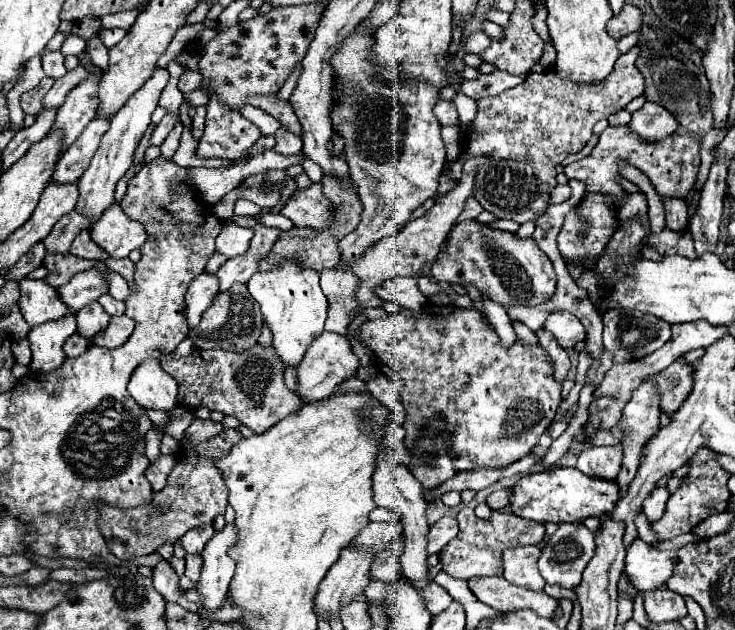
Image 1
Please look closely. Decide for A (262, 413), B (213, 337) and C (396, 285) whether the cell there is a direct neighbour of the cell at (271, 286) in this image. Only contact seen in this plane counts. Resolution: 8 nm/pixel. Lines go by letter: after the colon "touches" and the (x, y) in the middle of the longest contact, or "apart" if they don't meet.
A: touches (276, 358)
B: touches (256, 301)
C: apart

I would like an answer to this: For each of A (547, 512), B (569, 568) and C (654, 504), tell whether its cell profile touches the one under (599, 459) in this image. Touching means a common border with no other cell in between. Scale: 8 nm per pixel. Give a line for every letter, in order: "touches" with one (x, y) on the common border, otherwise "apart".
A: touches (594, 476)
B: apart
C: apart

